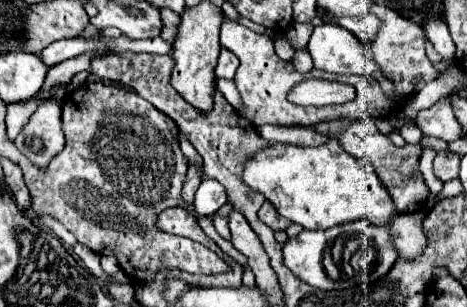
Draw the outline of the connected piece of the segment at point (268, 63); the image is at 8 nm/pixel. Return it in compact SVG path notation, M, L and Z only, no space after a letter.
M224 20L222 28L220 28L220 44L234 52L236 56L240 56L240 68L236 72L234 84L240 90L242 102L244 102L244 112L242 116L252 120L256 126L260 124L282 124L282 126L308 126L308 124L318 124L324 120L332 120L332 118L368 118L374 116L376 108L358 108L358 92L356 98L352 102L346 104L338 104L338 106L298 106L292 104L288 100L290 90L302 82L306 78L306 74L298 74L296 68L292 66L292 62L284 62L282 58L276 56L274 52L274 44L266 34L256 34L250 28L232 22L232 20Z

